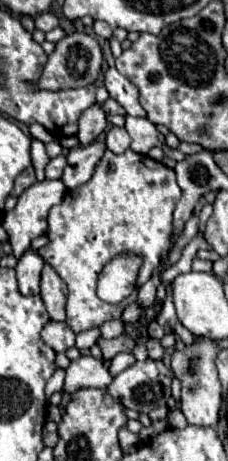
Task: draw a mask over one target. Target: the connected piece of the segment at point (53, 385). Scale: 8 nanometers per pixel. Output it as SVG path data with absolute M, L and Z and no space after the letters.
M57 368L57 370L55 370L55 374L53 374L53 378L48 380L45 386L47 399L49 399L54 392L57 392L57 390L61 390L61 386L63 386L63 376L65 376L65 370Z

